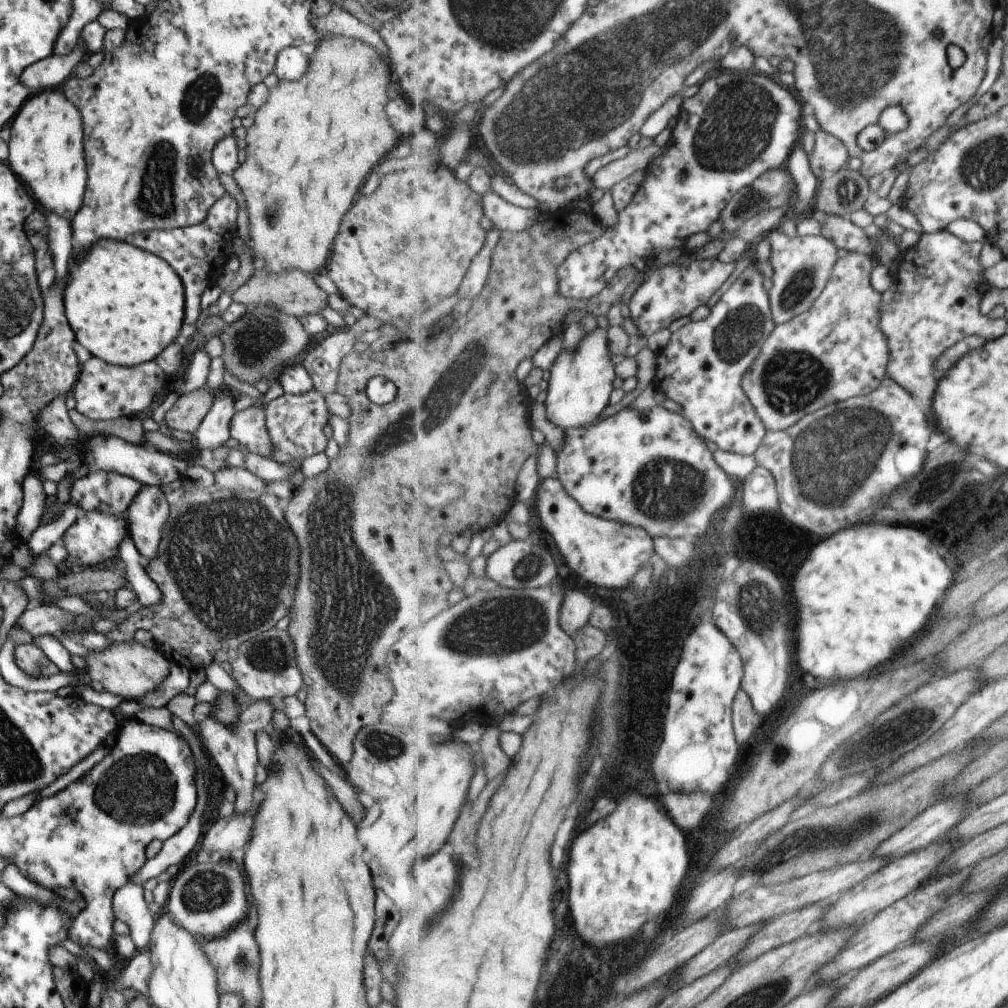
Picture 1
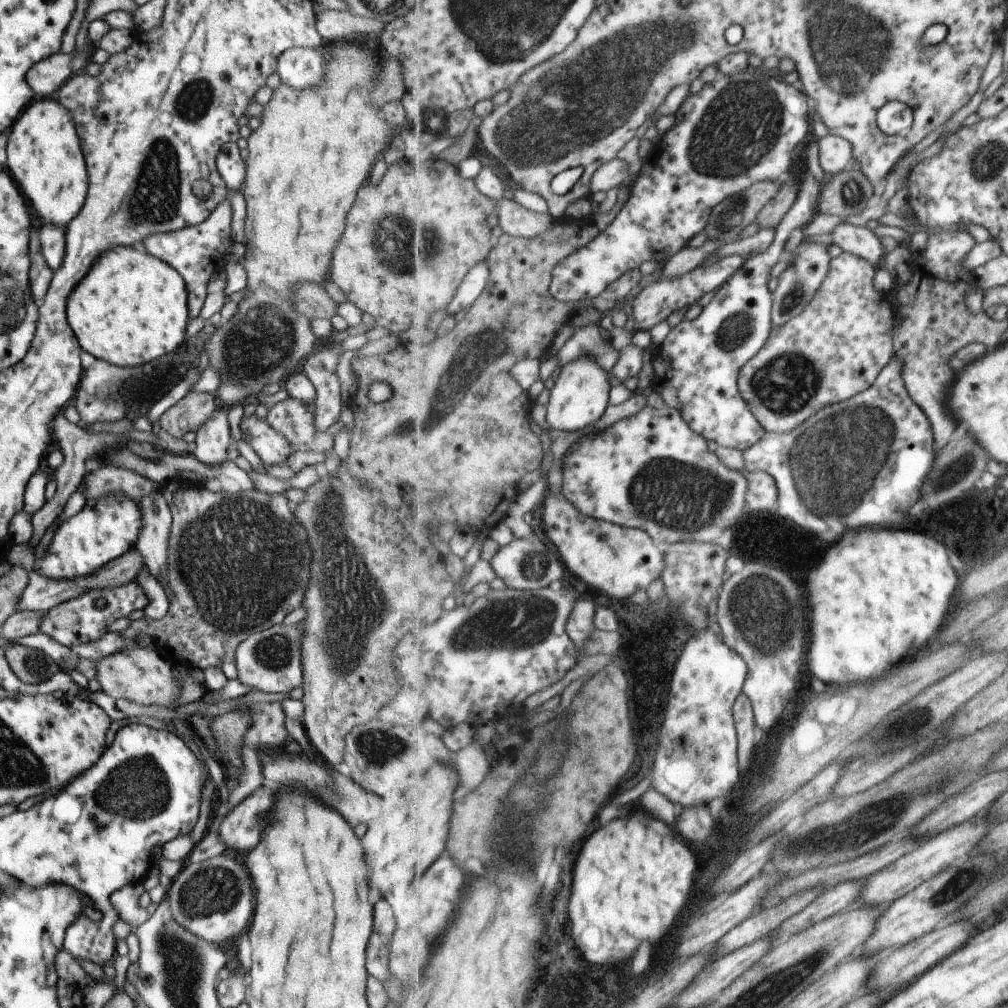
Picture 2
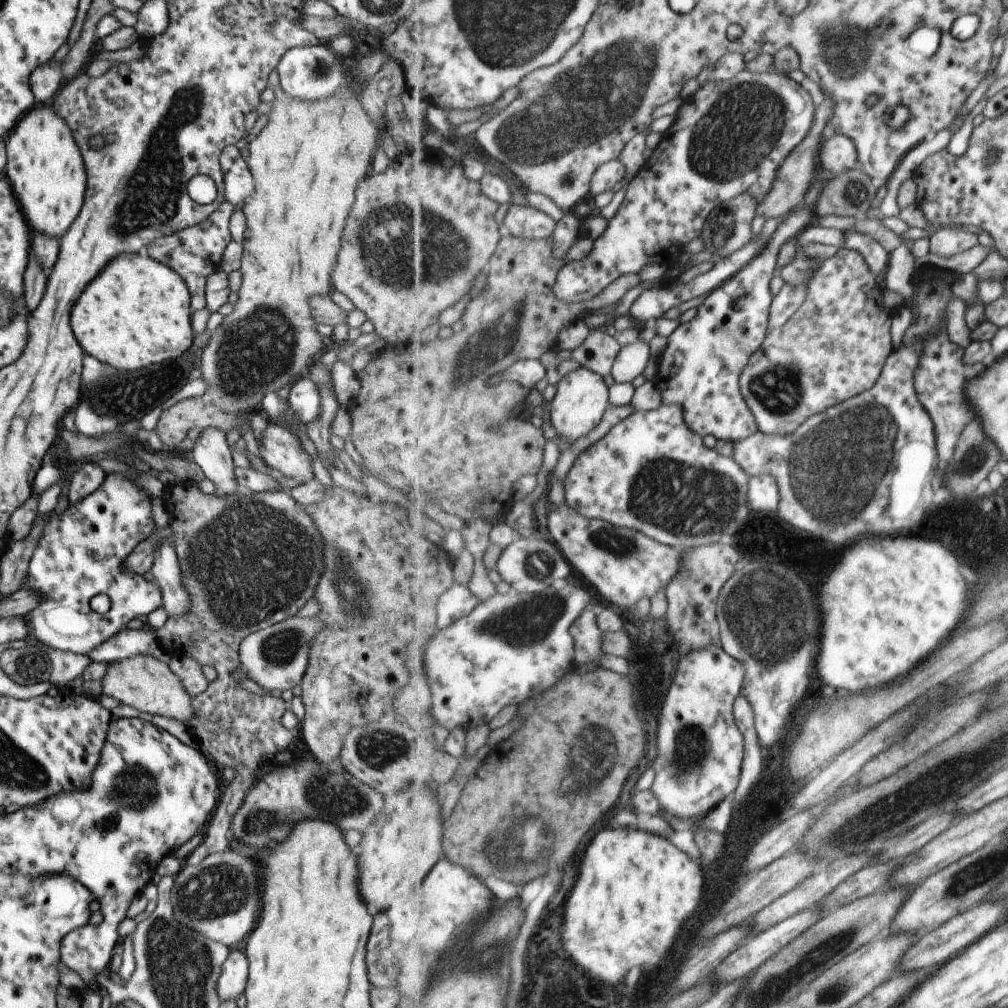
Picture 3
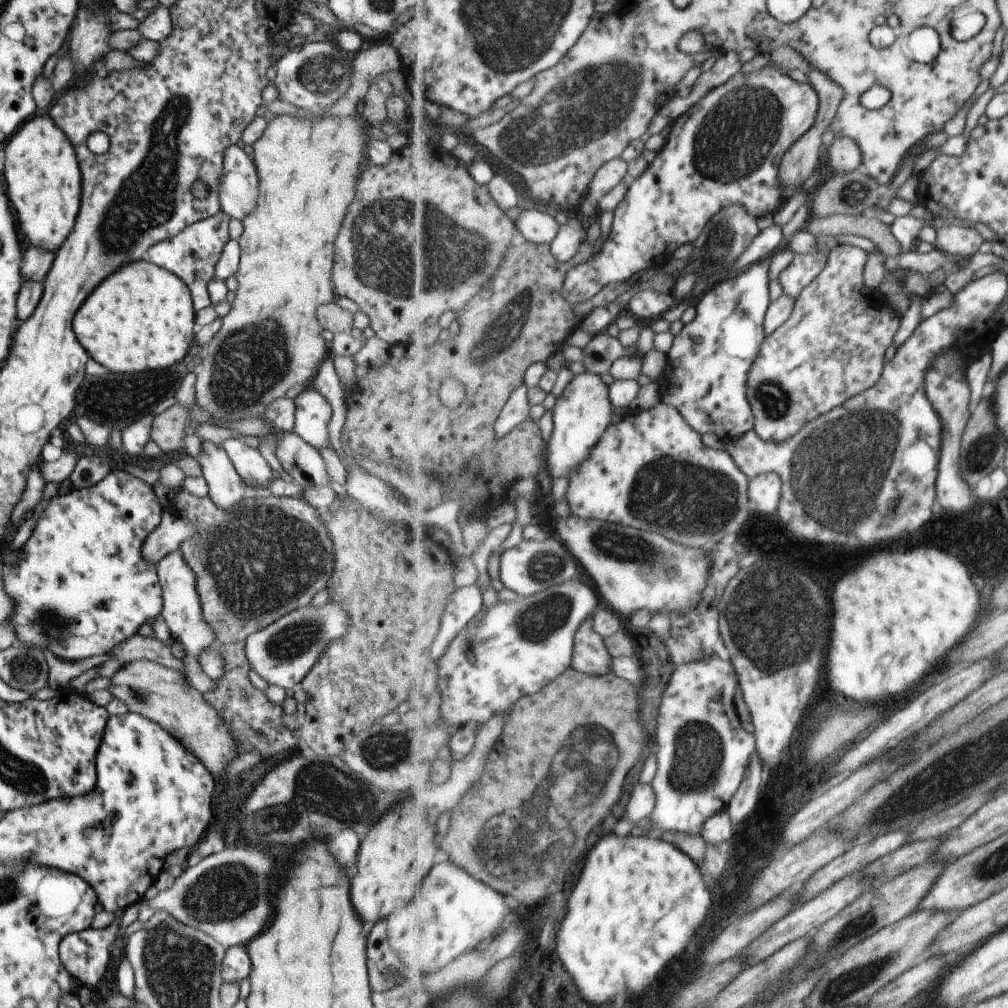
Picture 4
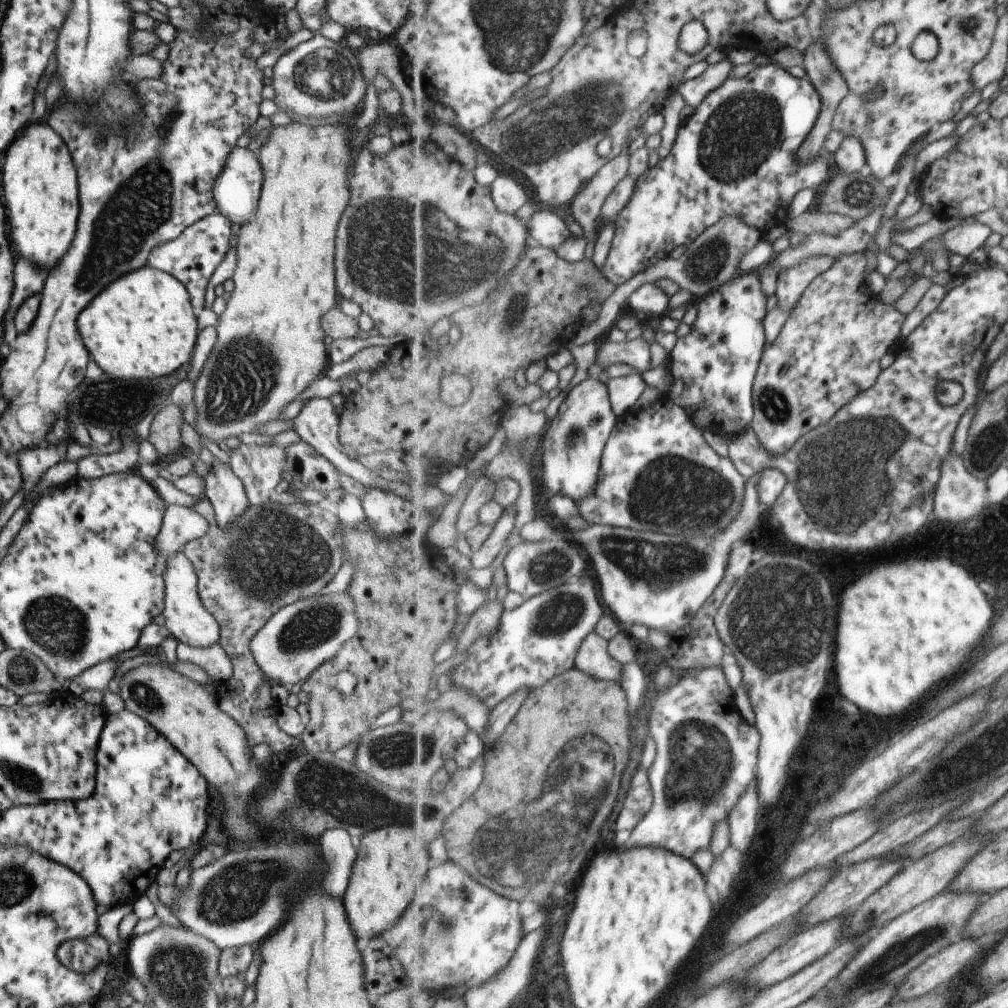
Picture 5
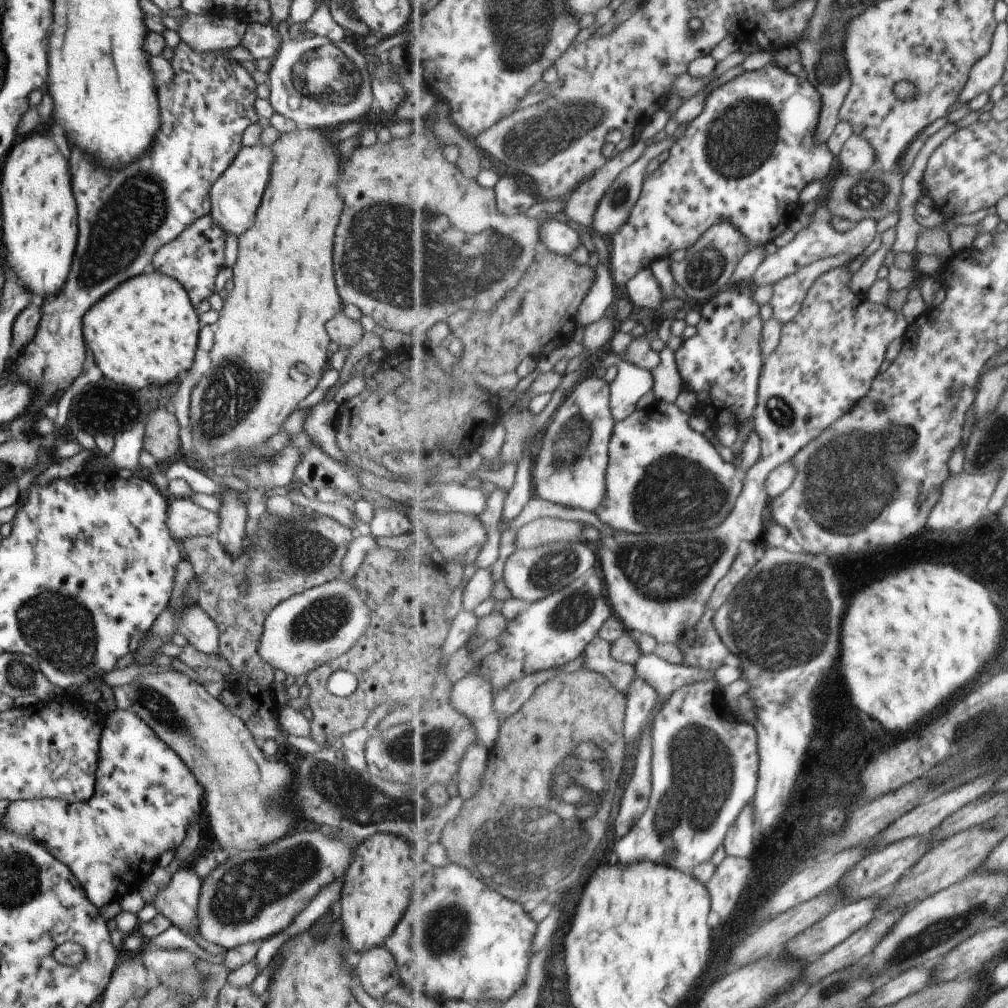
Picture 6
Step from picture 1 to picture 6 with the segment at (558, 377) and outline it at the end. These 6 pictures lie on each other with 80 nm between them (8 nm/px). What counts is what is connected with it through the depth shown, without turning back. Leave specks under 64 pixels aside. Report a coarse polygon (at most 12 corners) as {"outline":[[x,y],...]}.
{"outline":[[582,379],[543,436],[537,497],[598,513],[616,427],[610,384]]}

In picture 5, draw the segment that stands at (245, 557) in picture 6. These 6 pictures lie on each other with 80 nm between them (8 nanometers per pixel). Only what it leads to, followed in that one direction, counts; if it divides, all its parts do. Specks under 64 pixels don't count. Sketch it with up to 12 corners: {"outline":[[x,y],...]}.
{"outline":[[317,504],[247,505],[182,553],[232,673],[213,700],[246,748],[300,745],[248,649],[343,560]]}

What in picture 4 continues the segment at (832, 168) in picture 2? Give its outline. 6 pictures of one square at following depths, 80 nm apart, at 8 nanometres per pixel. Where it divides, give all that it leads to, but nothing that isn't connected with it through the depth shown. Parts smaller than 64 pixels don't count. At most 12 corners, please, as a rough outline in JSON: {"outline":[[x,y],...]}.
{"outline":[[836,137],[827,150],[837,173],[863,168],[856,140]]}

